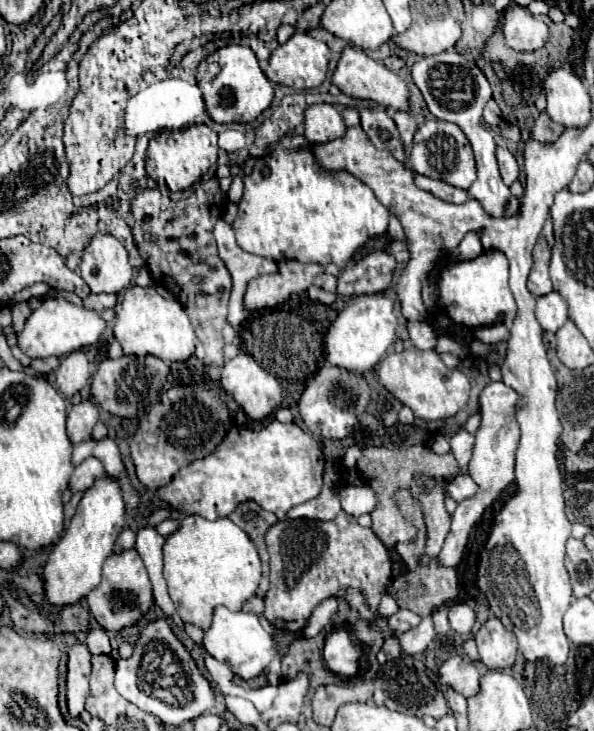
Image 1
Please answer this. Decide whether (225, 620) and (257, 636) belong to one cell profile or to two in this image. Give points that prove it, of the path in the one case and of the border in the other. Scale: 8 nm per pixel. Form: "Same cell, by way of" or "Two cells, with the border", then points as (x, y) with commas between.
Same cell, by way of (241, 632)

